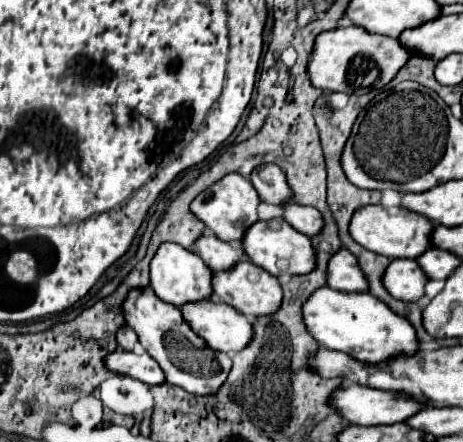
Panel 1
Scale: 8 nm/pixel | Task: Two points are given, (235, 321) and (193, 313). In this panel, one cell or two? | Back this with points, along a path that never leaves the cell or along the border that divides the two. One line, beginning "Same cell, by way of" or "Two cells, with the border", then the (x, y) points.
Same cell, by way of (214, 315)

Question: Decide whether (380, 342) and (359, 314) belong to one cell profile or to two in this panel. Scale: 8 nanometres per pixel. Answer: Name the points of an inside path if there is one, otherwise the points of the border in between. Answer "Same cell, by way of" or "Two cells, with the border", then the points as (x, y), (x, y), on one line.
Same cell, by way of (367, 328)

